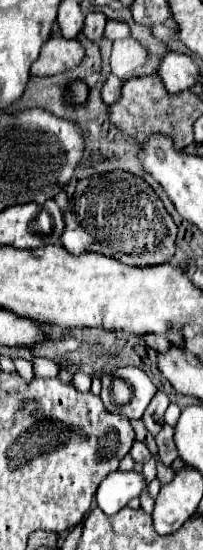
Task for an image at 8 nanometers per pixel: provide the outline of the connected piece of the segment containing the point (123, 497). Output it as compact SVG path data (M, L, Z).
M134 470L130 472L112 472L108 474L96 492L96 502L102 512L116 514L132 498L140 498L146 488L146 478Z

